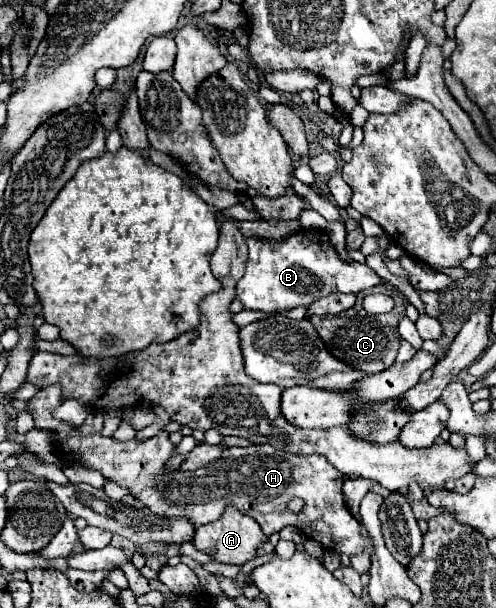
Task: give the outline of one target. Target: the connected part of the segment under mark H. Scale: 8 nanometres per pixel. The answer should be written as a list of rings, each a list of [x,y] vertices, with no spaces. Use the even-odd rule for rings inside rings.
[[[61,384],[39,388],[39,392],[27,402],[35,428],[55,434],[59,458],[65,464],[81,464],[101,472],[107,480],[127,488],[131,496],[139,498],[157,516],[189,516],[193,524],[201,526],[217,520],[223,508],[233,504],[247,516],[255,518],[265,536],[271,536],[285,526],[295,526],[307,538],[313,538],[339,554],[353,556],[363,550],[359,522],[353,518],[343,500],[341,472],[337,472],[325,456],[293,456],[277,452],[277,448],[269,444],[251,444],[245,448],[229,448],[223,458],[203,466],[203,470],[167,470],[165,464],[175,454],[175,444],[169,440],[165,430],[159,432],[157,438],[131,438],[127,442],[107,438],[101,432],[85,436],[79,426],[61,422],[53,416],[53,410],[57,410],[61,402]],[[293,496],[305,500],[305,508],[299,514],[291,514],[287,510],[287,500]]]

